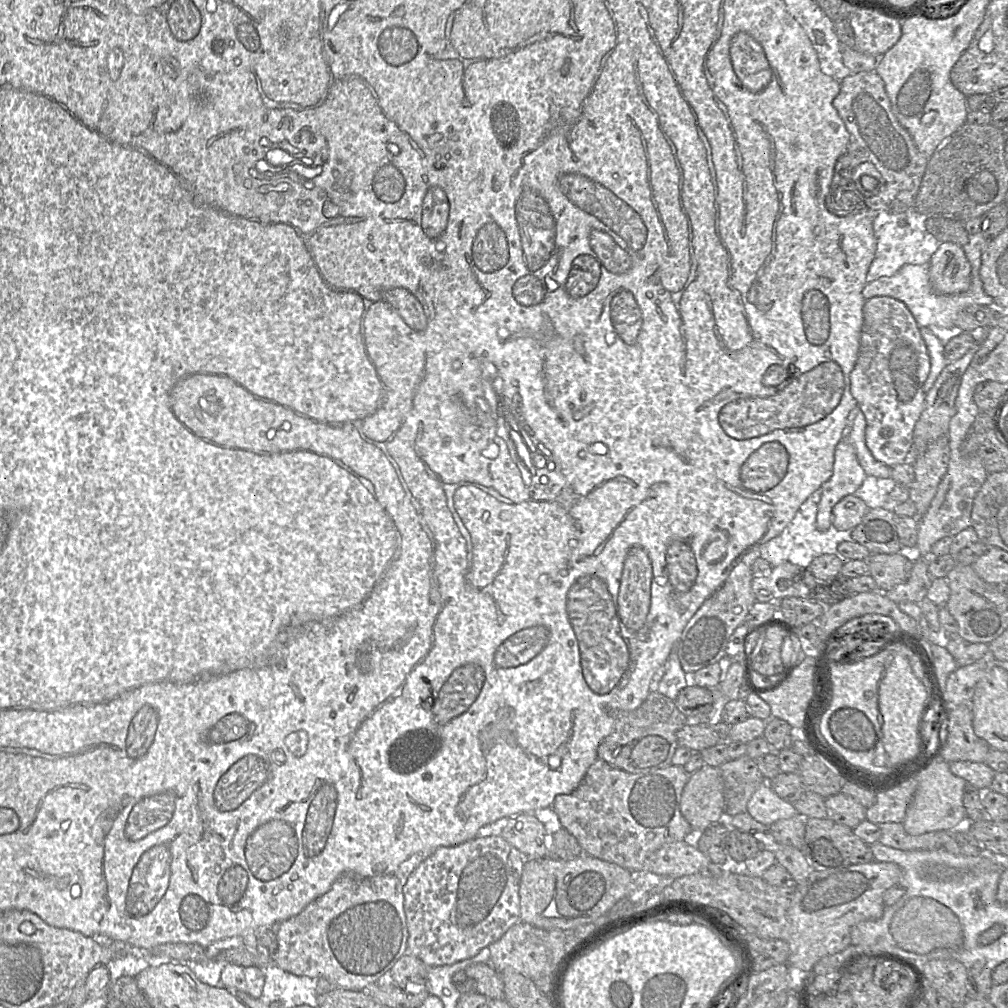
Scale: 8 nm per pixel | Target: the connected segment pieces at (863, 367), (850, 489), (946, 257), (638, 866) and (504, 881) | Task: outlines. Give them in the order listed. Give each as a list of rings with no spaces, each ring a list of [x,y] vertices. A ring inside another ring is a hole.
[[[889,296],[865,301],[858,358],[850,373],[850,390],[865,416],[865,442],[874,458],[889,467],[910,459],[914,427],[925,407],[923,385],[930,371],[930,358],[919,326],[907,306]]]
[[[842,439],[835,448],[832,475],[820,487],[822,493],[816,516],[819,530],[825,531],[832,526],[831,513],[834,505],[845,496],[854,494],[866,476],[853,444],[849,439]]]
[[[943,242],[928,262],[932,288],[939,294],[958,294],[971,285],[971,265],[963,247]]]
[[[598,758],[573,792],[555,797],[552,808],[562,827],[577,839],[584,853],[630,871],[647,870],[647,860],[653,853],[666,844],[684,841],[692,832],[680,811],[681,793],[689,776],[683,766],[672,764],[647,774],[631,774]]]
[[[502,836],[475,837],[455,846],[445,846],[434,850],[409,875],[403,885],[404,911],[408,928],[407,953],[419,958],[427,967],[451,965],[471,958],[482,948],[500,939],[504,933],[520,919],[519,885],[525,863],[524,855],[508,843]]]

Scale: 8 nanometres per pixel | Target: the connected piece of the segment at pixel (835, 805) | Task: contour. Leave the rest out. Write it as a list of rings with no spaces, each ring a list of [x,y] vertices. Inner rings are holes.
[[[842,793],[825,798],[827,817],[854,829],[866,819],[866,809],[853,797]]]

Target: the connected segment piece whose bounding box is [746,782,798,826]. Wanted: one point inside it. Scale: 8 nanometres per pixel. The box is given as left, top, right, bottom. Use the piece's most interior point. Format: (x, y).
(765, 806)

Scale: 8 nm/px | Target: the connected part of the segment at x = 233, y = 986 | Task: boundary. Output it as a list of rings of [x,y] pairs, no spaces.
[[[227,964],[222,970],[221,981],[230,991],[242,991],[253,998],[260,998],[265,974],[257,966],[243,967]]]

